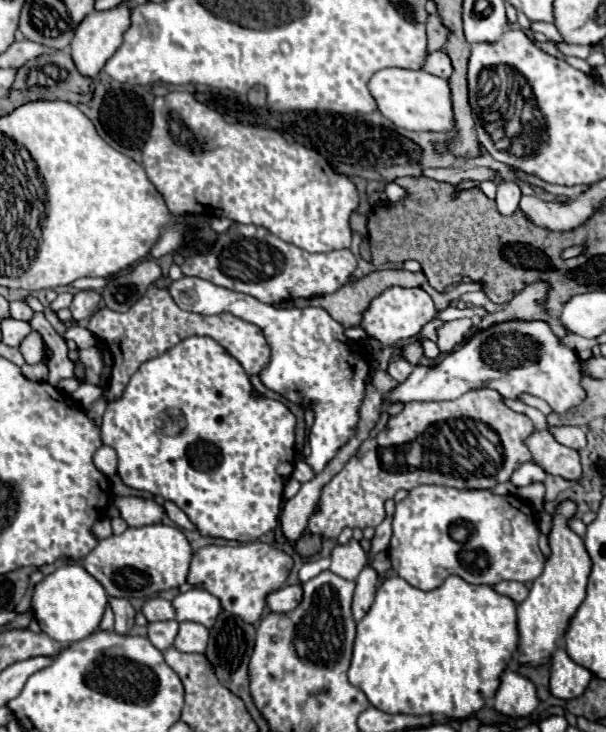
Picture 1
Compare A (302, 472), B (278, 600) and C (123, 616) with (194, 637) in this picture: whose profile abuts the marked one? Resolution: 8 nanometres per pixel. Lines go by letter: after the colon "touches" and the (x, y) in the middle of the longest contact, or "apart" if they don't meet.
A: apart
B: apart
C: apart

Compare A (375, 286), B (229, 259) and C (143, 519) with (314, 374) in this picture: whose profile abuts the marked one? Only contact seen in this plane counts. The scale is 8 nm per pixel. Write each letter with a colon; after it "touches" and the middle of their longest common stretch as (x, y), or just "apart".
A: touches (329, 315)
B: touches (233, 291)
C: apart

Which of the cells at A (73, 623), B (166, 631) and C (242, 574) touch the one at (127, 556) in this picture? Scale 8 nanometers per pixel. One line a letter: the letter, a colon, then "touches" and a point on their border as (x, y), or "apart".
A: touches (95, 579)
B: apart
C: touches (189, 566)

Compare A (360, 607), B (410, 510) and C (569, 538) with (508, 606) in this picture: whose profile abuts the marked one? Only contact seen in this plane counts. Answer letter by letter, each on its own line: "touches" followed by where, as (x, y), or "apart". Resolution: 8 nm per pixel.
A: touches (369, 608)
B: touches (442, 583)
C: touches (517, 628)

